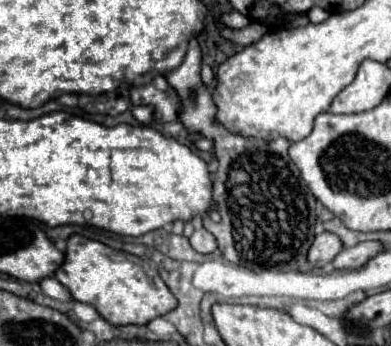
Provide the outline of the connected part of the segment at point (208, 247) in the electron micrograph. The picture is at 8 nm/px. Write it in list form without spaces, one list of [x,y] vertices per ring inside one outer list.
[[[199,228],[193,232],[193,236],[189,238],[191,246],[199,252],[199,254],[213,254],[217,252],[217,242],[213,238],[213,234],[209,234],[205,228]]]

